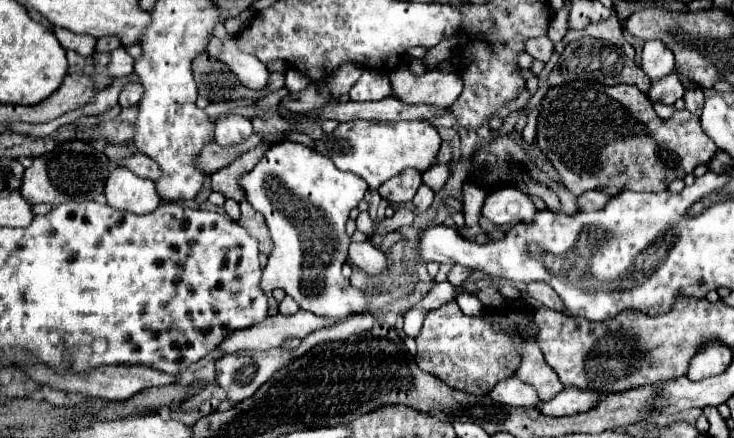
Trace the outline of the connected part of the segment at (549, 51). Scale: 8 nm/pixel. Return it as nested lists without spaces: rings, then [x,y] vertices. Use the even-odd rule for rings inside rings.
[[[533,37],[525,41],[525,53],[529,53],[533,59],[547,63],[553,55],[553,43],[547,37]]]

